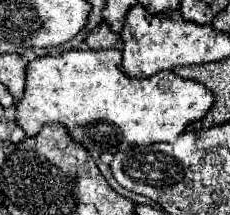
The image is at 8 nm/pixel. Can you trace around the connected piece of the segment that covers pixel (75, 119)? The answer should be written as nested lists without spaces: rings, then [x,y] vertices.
[[[69,50],[61,56],[41,56],[41,58],[35,58],[33,62],[27,64],[27,84],[25,84],[25,94],[21,100],[17,100],[17,122],[19,126],[27,132],[27,136],[37,136],[39,130],[45,126],[45,124],[51,124],[51,122],[59,122],[63,126],[67,126],[69,134],[79,142],[83,144],[93,156],[99,156],[101,152],[109,152],[109,154],[115,154],[119,150],[125,150],[129,146],[143,146],[143,144],[155,144],[155,142],[173,142],[181,132],[185,132],[185,129],[189,124],[201,120],[201,116],[205,116],[209,110],[211,110],[211,104],[213,104],[213,96],[211,92],[207,92],[207,88],[203,88],[203,84],[195,82],[195,80],[183,80],[181,76],[175,76],[173,70],[161,70],[157,74],[153,74],[151,78],[131,78],[127,76],[121,68],[119,68],[119,61],[117,55],[122,55],[119,50]]]

